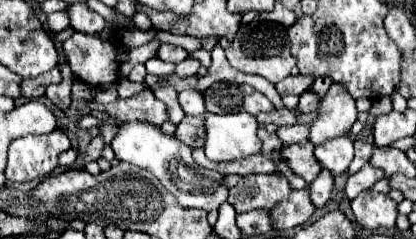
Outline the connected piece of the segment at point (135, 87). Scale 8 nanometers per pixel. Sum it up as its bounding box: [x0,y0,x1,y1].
[117,78,146,99]

